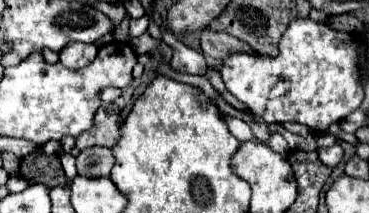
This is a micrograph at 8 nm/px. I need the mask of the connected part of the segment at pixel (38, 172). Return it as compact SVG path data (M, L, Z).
M36 148L30 156L26 156L20 164L20 170L24 168L26 172L26 180L30 182L40 182L48 188L54 186L66 186L66 174L60 166L60 158L54 156L46 156L40 148Z

